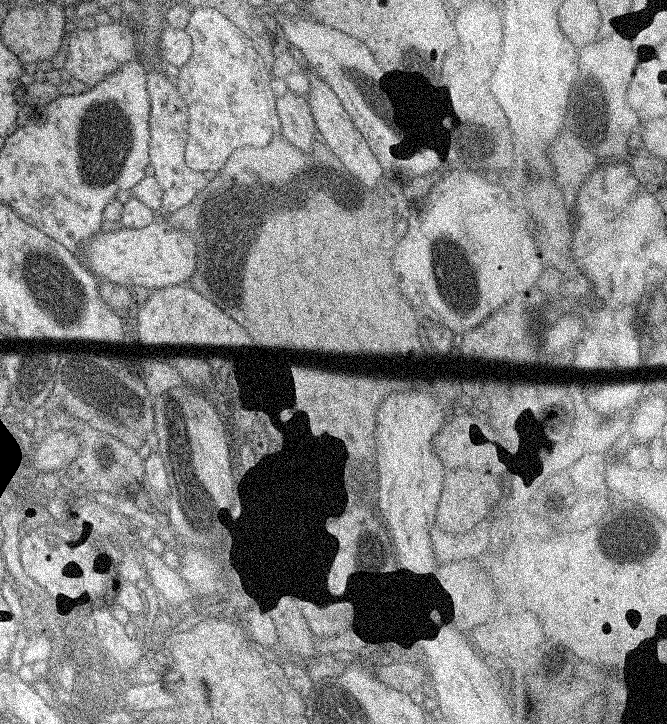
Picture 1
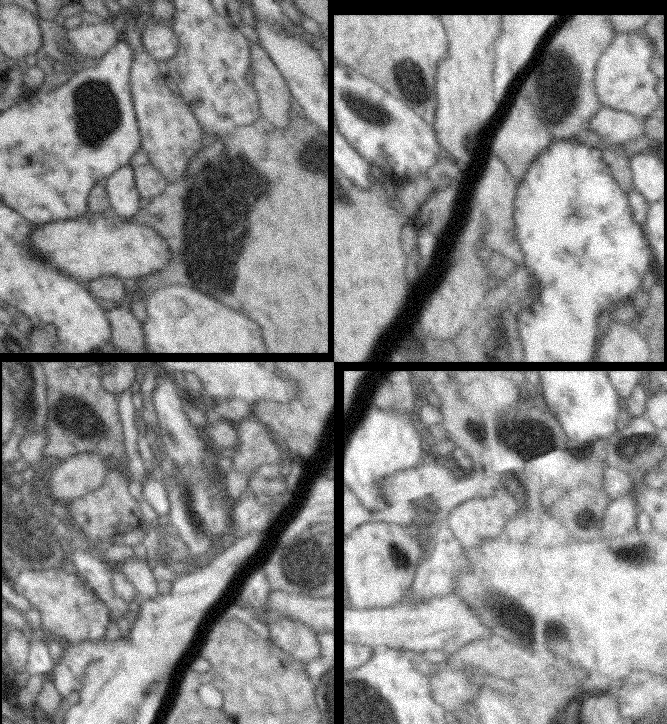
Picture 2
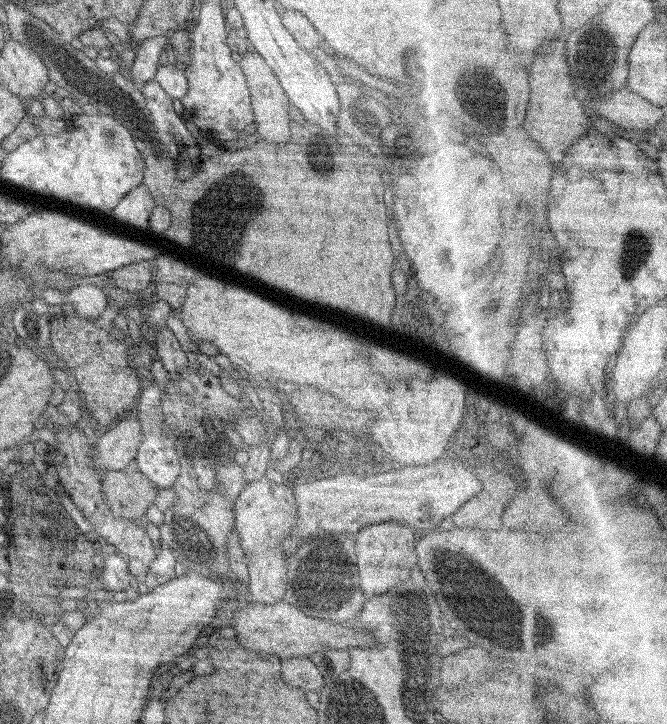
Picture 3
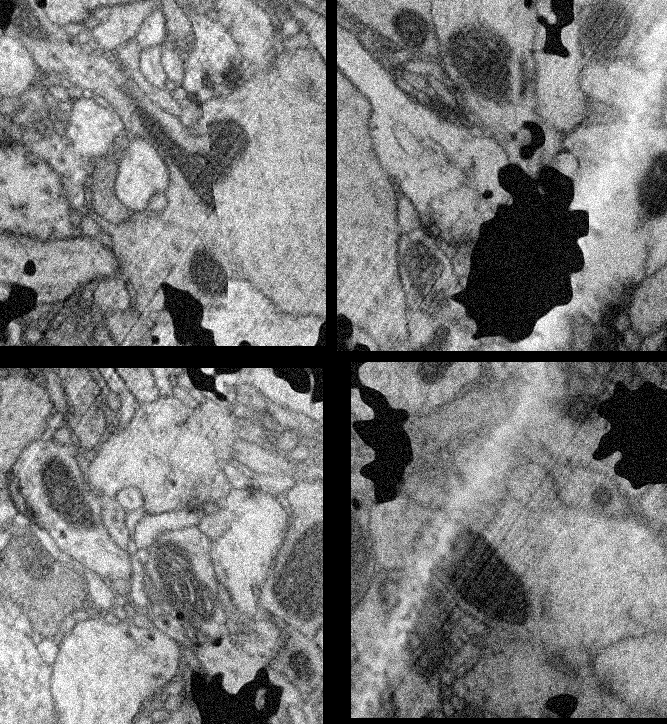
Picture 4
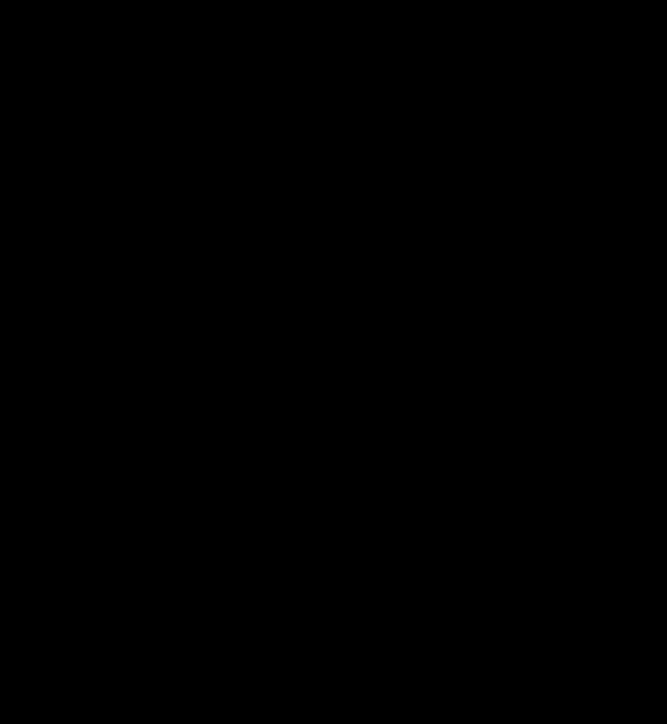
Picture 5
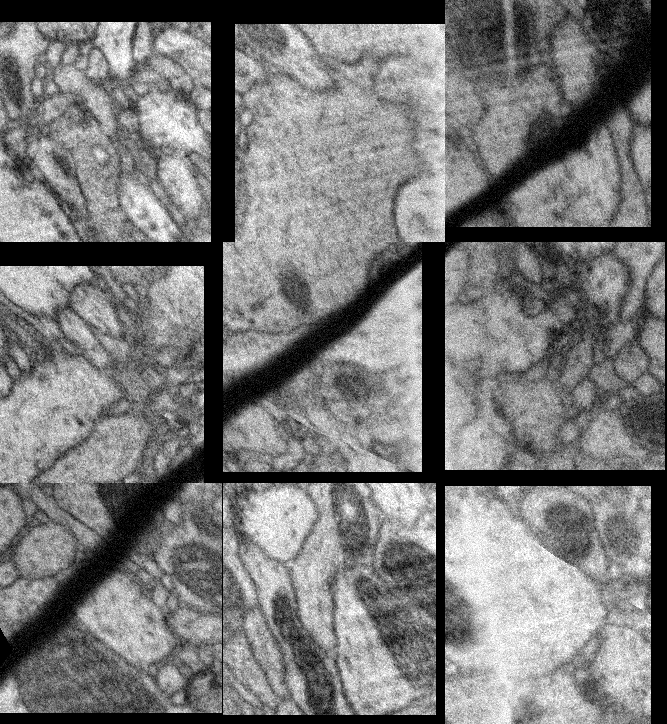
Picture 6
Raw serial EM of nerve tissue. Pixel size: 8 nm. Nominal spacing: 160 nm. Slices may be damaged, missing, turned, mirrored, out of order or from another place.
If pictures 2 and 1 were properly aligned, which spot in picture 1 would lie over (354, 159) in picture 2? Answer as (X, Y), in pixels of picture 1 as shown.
(360, 145)

